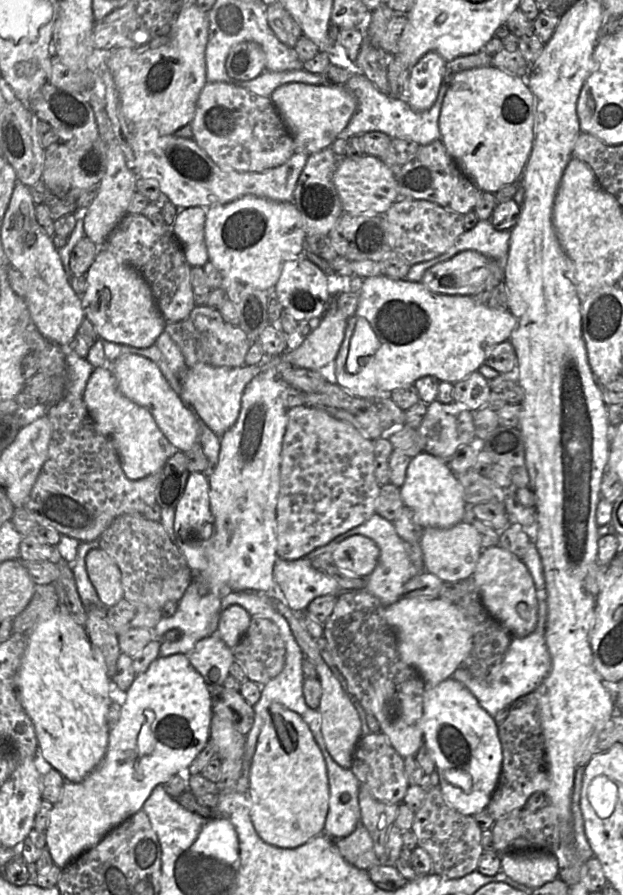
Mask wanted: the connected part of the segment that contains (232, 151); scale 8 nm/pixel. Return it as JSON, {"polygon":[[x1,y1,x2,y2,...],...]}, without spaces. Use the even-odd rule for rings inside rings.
{"polygon":[[206,82,190,123,193,139,220,167,238,172,263,172,284,164,296,146,270,97,224,82]]}

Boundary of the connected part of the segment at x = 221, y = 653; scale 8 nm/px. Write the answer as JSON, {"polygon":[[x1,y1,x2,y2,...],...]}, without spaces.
{"polygon":[[218,634,199,640,189,652,188,659,208,686,223,685,234,662,232,650]]}

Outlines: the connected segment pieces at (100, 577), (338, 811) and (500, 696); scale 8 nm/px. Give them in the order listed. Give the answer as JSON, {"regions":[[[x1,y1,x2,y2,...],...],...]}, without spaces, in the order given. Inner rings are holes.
{"regions":[[[90,550,86,555,85,564,88,577,104,608,116,605,124,598,121,571,104,550]],[[320,748,320,751,325,761,329,784,329,808,322,834,337,840,350,835,360,823,360,782,353,772,342,769,335,764,329,752,323,752,322,748]],[[535,543,529,544,522,561,527,566,536,589,538,603,538,622,536,629,526,637,512,637,504,659,491,682,484,682,474,678,464,667,457,668,452,675,453,679,459,681,470,690,481,707,493,718,500,709,509,707,518,698,535,691,547,677,551,669,551,656,545,637,548,615,547,590,541,557]]]}

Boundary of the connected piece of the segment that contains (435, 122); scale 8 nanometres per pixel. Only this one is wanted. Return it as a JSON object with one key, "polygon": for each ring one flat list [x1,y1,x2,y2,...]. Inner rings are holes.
{"polygon":[[364,74,352,75,344,87,356,98,357,109,346,128,338,135,338,138,332,143,330,148,336,156,342,157,345,154,347,139,371,131,383,132,391,139,411,138,420,146,440,140,439,117,449,86,450,84,442,83,433,106,429,110,419,112,413,110,407,102,381,93]]}

